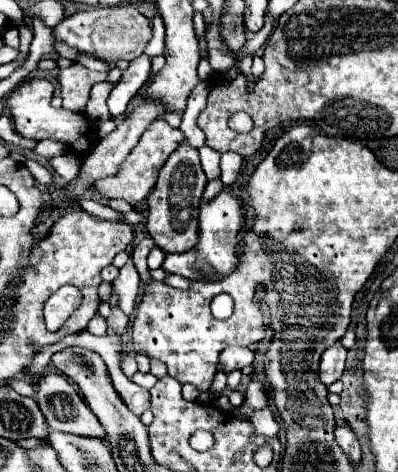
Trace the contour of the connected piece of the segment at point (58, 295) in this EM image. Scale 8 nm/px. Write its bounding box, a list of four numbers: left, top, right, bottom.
[45,286,79,332]

